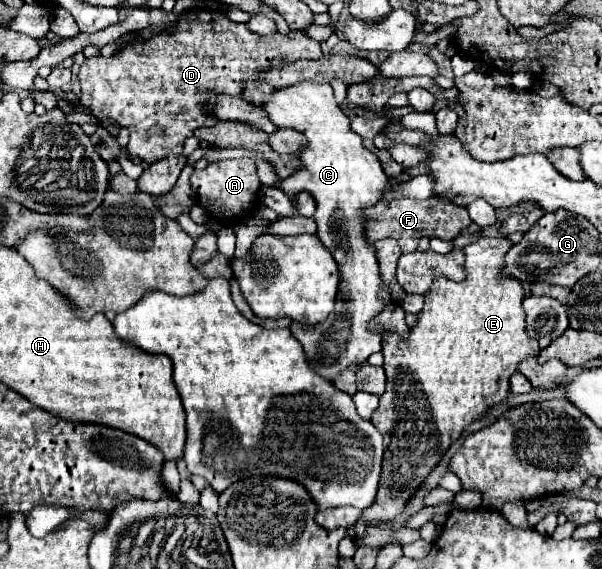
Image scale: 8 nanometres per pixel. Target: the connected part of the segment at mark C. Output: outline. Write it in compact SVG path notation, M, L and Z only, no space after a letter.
M301 82L291 88L281 88L275 92L271 102L265 102L265 110L277 128L297 130L309 140L307 148L303 148L299 156L305 170L281 180L277 188L287 196L309 192L315 198L317 212L313 220L317 224L317 236L339 264L341 286L335 310L325 322L315 326L293 322L291 332L303 344L313 370L325 380L333 380L351 364L361 364L373 352L381 350L381 336L369 330L369 322L389 304L377 298L383 282L377 268L375 250L365 240L363 222L365 210L377 204L381 190L389 186L389 180L379 158L363 146L359 134L351 132L349 118L337 106L331 84Z

